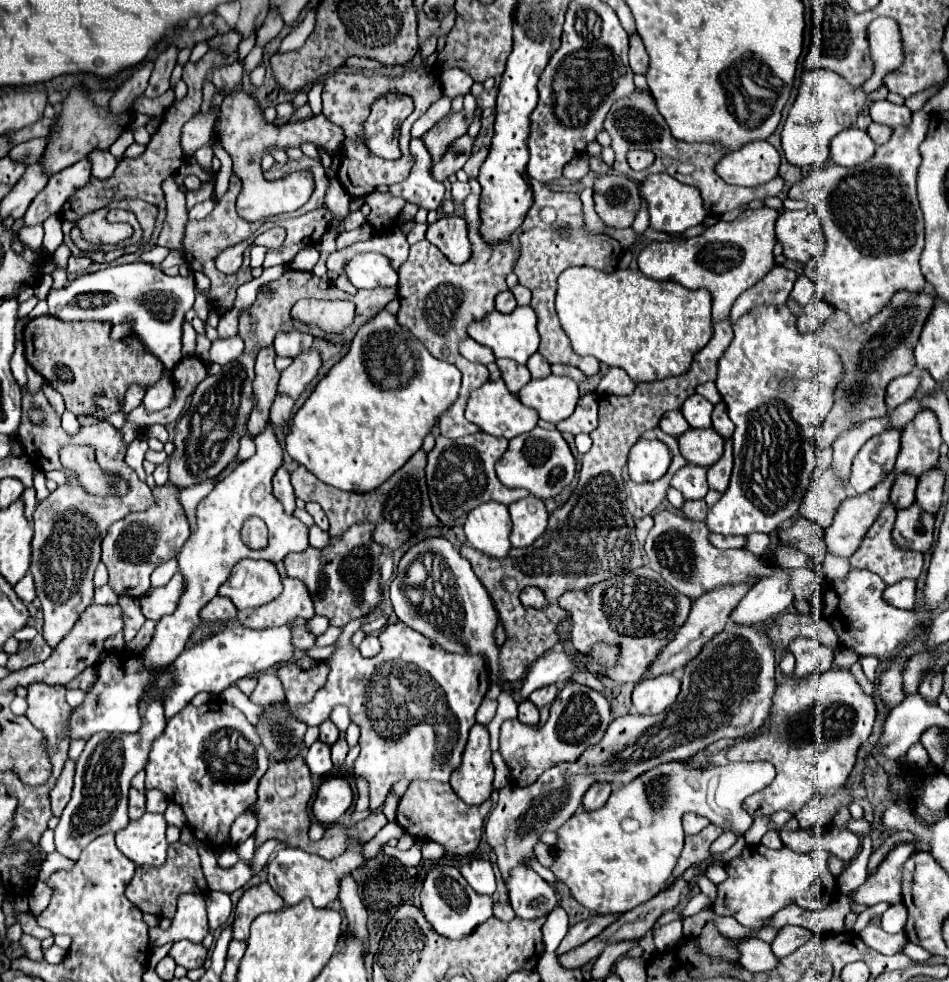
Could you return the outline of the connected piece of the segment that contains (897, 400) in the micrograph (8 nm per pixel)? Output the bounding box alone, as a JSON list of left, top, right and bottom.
[886,372,920,410]

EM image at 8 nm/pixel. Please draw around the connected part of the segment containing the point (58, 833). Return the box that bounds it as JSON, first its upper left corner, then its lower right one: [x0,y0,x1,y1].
[54,698,166,862]

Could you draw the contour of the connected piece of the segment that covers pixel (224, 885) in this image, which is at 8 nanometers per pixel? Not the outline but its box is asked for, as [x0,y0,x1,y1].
[198,844,252,894]

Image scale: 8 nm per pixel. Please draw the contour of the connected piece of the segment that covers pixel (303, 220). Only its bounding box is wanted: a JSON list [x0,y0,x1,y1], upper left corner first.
[264,208,336,268]

